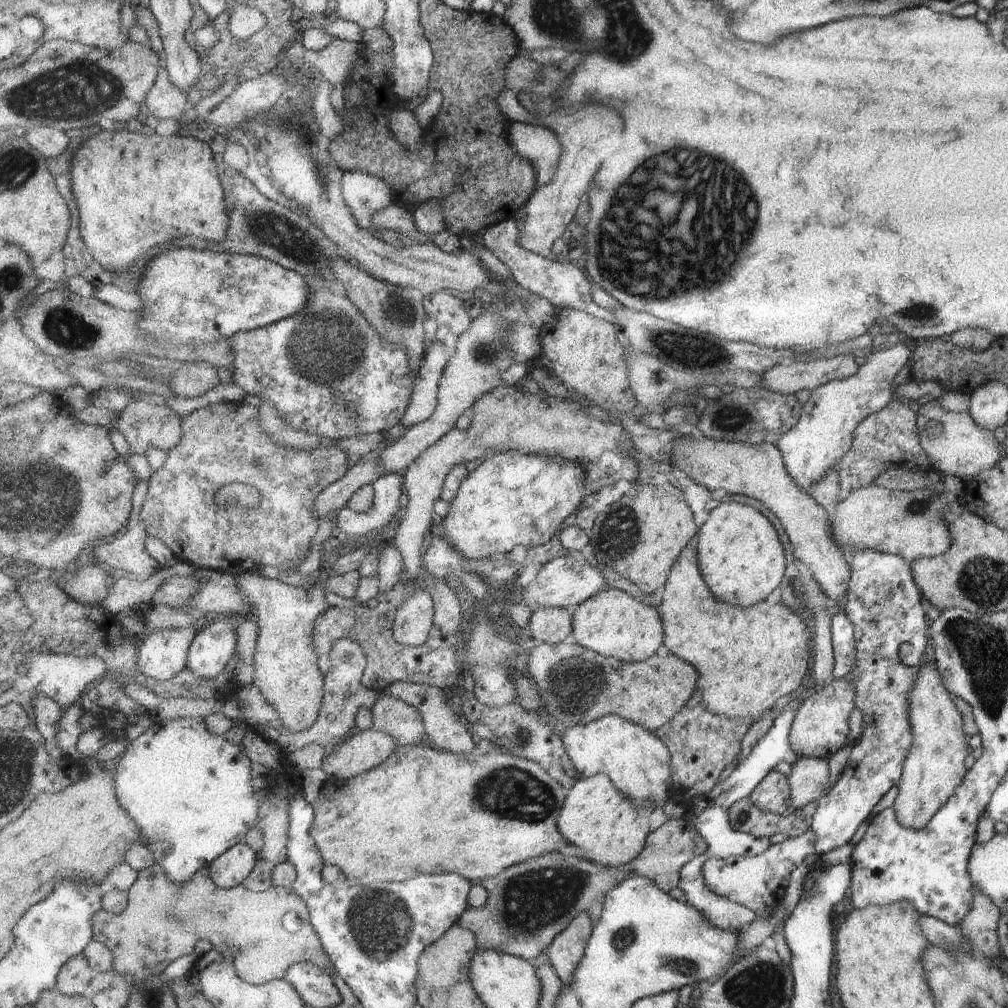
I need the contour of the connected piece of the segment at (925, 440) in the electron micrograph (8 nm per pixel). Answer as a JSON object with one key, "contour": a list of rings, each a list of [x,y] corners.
{"contour":[[[938,399],[920,406],[917,427],[920,446],[929,458],[928,465],[941,474],[953,474],[961,479],[976,476],[998,464],[1004,456],[1002,444],[998,443],[994,431],[980,428],[969,412],[946,412],[938,404]]]}

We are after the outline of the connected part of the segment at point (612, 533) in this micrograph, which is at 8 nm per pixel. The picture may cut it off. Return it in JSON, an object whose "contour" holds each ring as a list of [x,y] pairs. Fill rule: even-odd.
{"contour":[[[640,484],[635,495],[626,495],[599,513],[596,526],[588,532],[594,548],[594,561],[605,563],[614,572],[631,580],[642,588],[644,594],[656,594],[667,586],[672,569],[698,534],[699,528],[694,524],[693,512],[694,509],[688,504],[687,494],[677,486]]]}

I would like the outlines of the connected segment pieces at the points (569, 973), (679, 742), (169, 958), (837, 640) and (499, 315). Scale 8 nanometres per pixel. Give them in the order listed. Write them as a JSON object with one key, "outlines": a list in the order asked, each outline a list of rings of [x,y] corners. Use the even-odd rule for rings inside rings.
{"outlines":[[[[588,912],[580,914],[547,951],[564,984],[576,982],[576,970],[586,956],[595,926]]],[[[693,694],[687,707],[672,722],[659,728],[655,733],[668,745],[672,752],[672,772],[675,784],[672,784],[679,799],[686,803],[696,797],[706,795],[716,786],[718,776],[736,754],[741,751],[742,738],[752,724],[750,718],[728,718],[714,716],[704,706],[703,696]]],[[[160,863],[152,868],[138,872],[138,879],[128,891],[130,906],[124,914],[115,914],[102,909],[95,916],[96,939],[103,941],[115,952],[115,970],[131,987],[144,984],[152,976],[162,976],[172,962],[182,956],[194,953],[198,942],[207,940],[216,945],[216,950],[226,956],[234,956],[240,976],[250,984],[260,986],[269,982],[285,979],[295,964],[314,963],[324,969],[332,978],[340,977],[339,969],[331,959],[323,940],[312,924],[311,909],[295,887],[280,886],[256,892],[246,884],[225,889],[215,883],[211,874],[211,865],[198,872],[188,884],[180,886],[166,872]]],[[[842,610],[831,618],[831,645],[834,655],[833,678],[844,679],[852,672],[856,660],[854,627]]],[[[496,298],[491,303],[496,305],[496,310],[495,307],[493,310],[488,308],[488,312],[482,318],[478,318],[468,332],[462,334],[460,346],[458,346],[458,356],[456,356],[456,360],[451,360],[442,379],[436,412],[426,422],[413,426],[404,438],[386,447],[382,452],[382,466],[388,474],[406,474],[429,448],[438,444],[451,430],[456,429],[458,418],[464,415],[466,410],[472,406],[475,407],[476,402],[480,398],[484,398],[486,394],[504,386],[501,375],[514,364],[518,364],[516,354],[508,342],[508,340],[512,340],[512,338],[508,338],[510,330],[514,330],[514,326],[520,324],[513,312],[514,306],[512,302],[508,303],[508,298],[506,298],[506,302],[503,298],[502,300]]]]}

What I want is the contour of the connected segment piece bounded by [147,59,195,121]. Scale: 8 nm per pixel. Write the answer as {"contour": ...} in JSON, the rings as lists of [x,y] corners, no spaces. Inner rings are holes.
{"contour":[[[165,59],[160,62],[160,72],[154,88],[150,90],[147,106],[154,117],[161,120],[180,119],[195,106],[188,100],[188,94],[170,76]]]}

